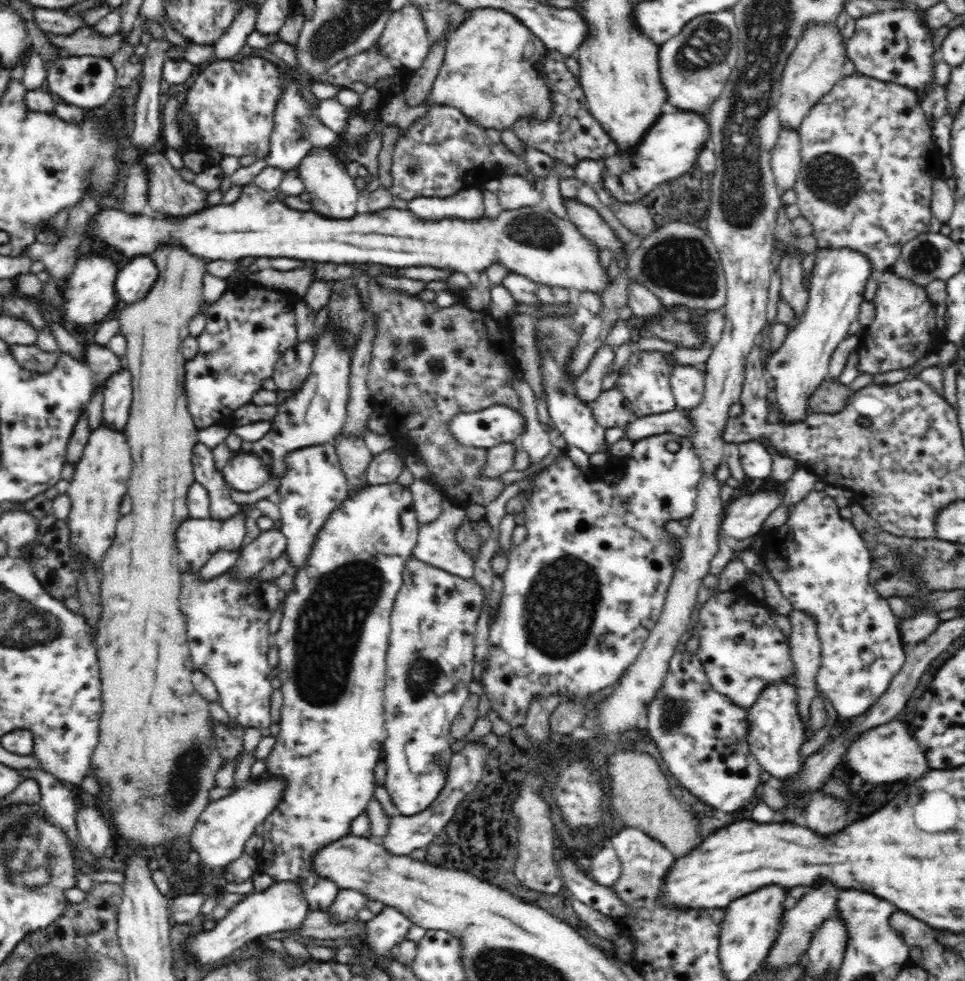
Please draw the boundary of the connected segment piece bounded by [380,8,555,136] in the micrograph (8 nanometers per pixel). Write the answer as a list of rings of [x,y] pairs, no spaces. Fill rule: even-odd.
[[[496,8],[474,9],[470,12],[468,20],[464,20],[456,30],[448,34],[445,43],[444,60],[427,100],[419,106],[408,106],[404,103],[404,99],[398,99],[395,96],[380,110],[381,121],[386,126],[396,126],[399,129],[399,136],[404,136],[404,132],[408,132],[416,120],[424,118],[432,104],[456,108],[464,117],[472,119],[478,127],[499,133],[502,130],[512,131],[515,123],[523,117],[534,116],[538,117],[538,120],[546,121],[552,115],[555,106],[551,100],[552,93],[546,79],[536,69],[548,48],[514,15]],[[526,42],[533,42],[534,45],[533,55],[528,58],[524,58]]]

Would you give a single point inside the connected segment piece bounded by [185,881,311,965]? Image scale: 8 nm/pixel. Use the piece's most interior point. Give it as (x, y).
(282, 907)

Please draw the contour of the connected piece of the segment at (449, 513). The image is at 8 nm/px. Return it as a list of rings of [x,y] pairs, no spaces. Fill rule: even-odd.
[[[445,496],[441,505],[440,516],[434,522],[419,526],[417,543],[411,556],[432,567],[453,574],[453,576],[460,576],[465,580],[470,580],[470,578],[474,577],[474,559],[456,541],[456,528],[462,524],[462,520],[467,518],[466,505],[450,501]]]

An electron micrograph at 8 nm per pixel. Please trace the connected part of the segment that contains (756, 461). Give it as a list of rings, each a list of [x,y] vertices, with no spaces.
[[[750,440],[738,446],[744,477],[764,479],[771,476],[772,456],[760,441]]]

